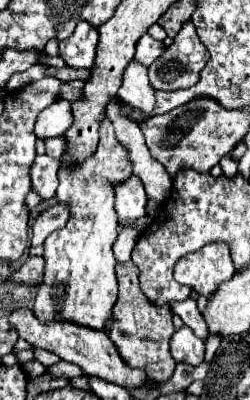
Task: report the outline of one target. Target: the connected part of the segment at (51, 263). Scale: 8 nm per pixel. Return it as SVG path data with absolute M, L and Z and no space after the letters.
M108 117L100 121L100 143L96 153L82 163L62 161L58 171L58 203L68 205L68 223L52 233L44 241L44 281L36 295L36 317L42 321L68 319L78 325L104 329L106 319L116 303L116 259L112 255L112 243L118 237L120 223L114 209L114 187L132 177L132 161L126 147L116 139Z

